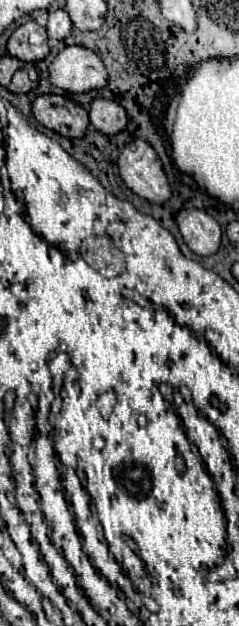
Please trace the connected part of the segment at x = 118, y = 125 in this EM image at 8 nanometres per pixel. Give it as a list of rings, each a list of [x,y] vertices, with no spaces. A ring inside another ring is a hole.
[[[103,98],[93,100],[89,116],[91,116],[91,124],[107,136],[119,134],[127,128],[127,112],[121,104],[113,100],[103,100]]]

